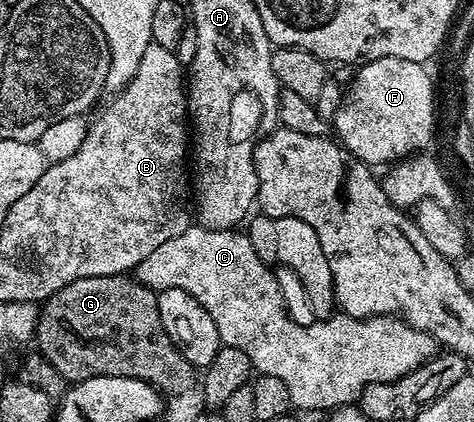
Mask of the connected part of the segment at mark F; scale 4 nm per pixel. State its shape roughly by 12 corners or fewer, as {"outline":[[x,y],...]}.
{"outline":[[420,62],[360,64],[333,122],[372,167],[426,150],[435,89]]}

